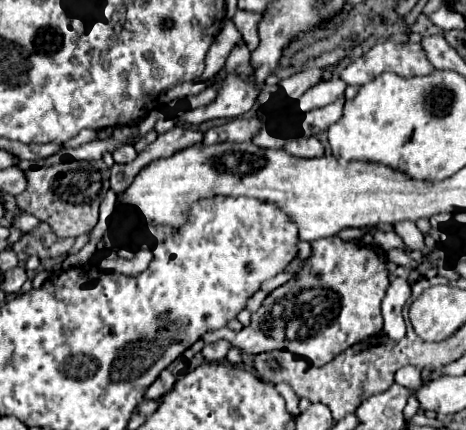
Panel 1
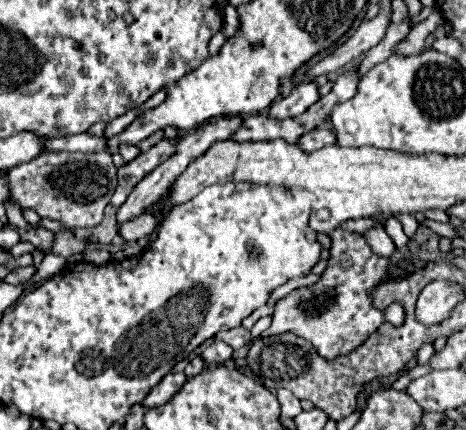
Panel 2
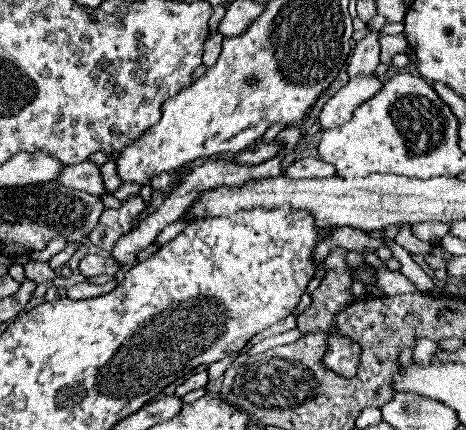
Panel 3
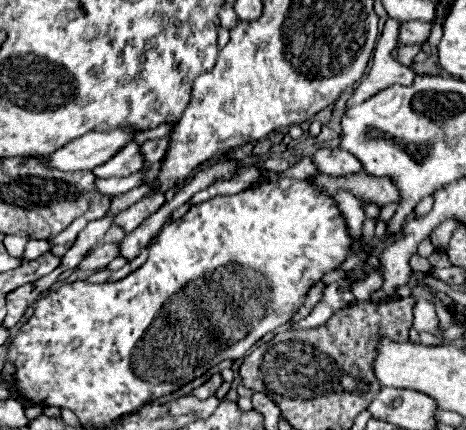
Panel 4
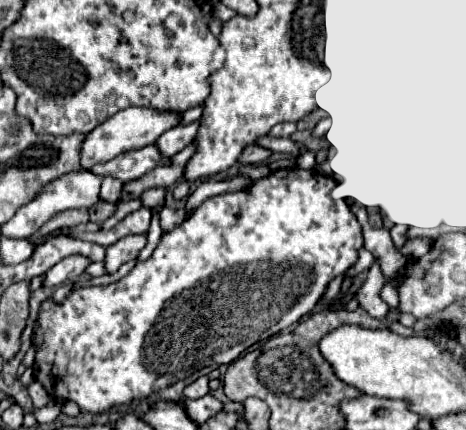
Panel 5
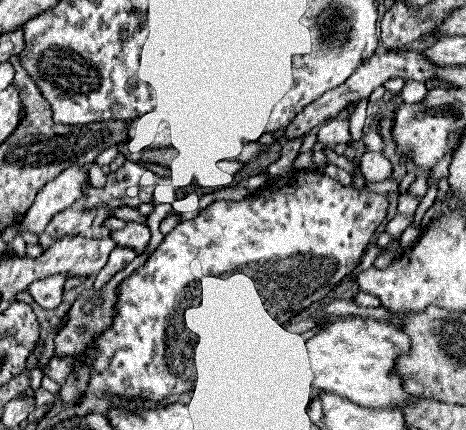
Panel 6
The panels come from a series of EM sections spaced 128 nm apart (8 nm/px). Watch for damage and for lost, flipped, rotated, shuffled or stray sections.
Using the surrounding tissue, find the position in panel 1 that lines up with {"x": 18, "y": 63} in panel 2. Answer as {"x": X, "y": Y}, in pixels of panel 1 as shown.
{"x": 18, "y": 68}

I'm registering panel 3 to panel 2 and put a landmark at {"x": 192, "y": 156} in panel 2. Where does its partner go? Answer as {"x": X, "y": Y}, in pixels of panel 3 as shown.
{"x": 168, "y": 194}

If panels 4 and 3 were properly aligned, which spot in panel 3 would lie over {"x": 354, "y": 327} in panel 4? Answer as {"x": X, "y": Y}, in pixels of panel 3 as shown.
{"x": 342, "y": 335}

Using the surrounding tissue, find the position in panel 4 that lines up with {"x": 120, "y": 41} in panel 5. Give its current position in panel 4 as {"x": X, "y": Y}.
{"x": 125, "y": 47}

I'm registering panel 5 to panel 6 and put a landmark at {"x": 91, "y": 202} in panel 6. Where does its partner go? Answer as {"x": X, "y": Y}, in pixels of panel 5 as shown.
{"x": 86, "y": 204}

